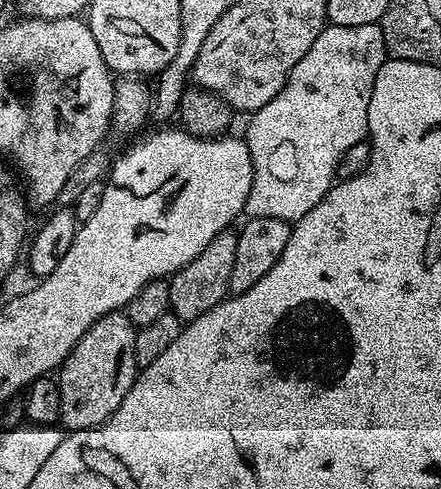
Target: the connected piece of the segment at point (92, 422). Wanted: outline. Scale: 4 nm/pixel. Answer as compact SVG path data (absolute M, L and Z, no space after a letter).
M127 312L107 313L98 323L78 339L72 354L58 370L60 386L60 420L65 430L93 429L103 425L126 399L126 391L136 382L138 366L134 339L137 326L132 324Z

